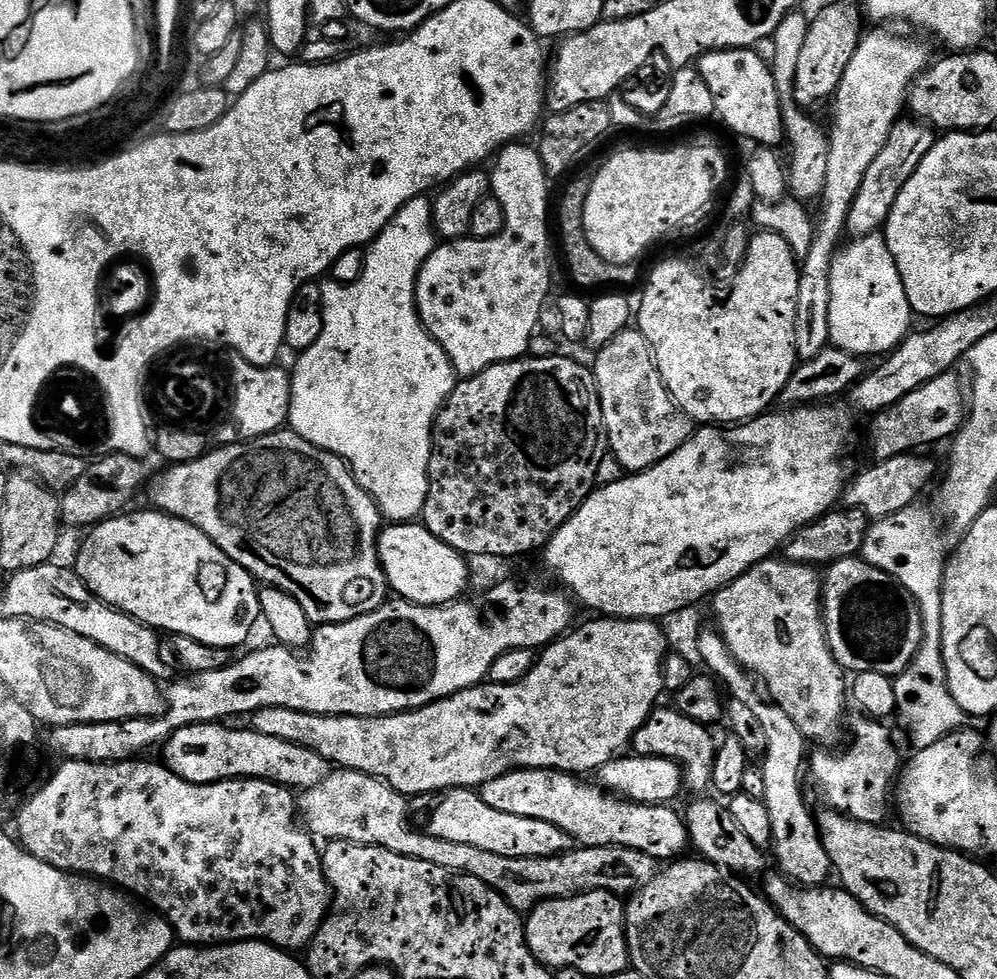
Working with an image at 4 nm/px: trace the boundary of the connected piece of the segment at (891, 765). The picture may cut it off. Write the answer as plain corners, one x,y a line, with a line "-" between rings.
859,718
852,724
852,745
845,752
816,750
810,756
812,784
829,809
842,812
858,822
883,825
890,812
890,789
902,768
902,756
887,723

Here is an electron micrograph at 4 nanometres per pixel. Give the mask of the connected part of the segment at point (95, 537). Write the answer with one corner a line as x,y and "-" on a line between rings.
159,510
147,511
136,512
133,516
128,516
129,514
117,514
107,520
101,520
99,524
95,525
87,533
89,536
85,538
84,545
81,546
80,553
76,556
76,564
74,563
74,571
80,575
84,585
98,599
106,602
110,607
117,608
118,611
125,612
136,620
141,620
143,624
148,624
161,633
167,634
167,632
172,632
171,635
173,637
185,636
186,638
194,638
211,648
235,650
239,644
246,643
248,635
252,632
252,627
256,624
256,620
258,624
258,621
261,619
260,593
257,581
253,580
252,575
245,568
238,566
238,562
234,562
222,549
214,546
214,542
210,542
210,538
206,538
206,534
202,534
202,530
198,530
198,526
190,526
190,522
179,520
176,516
168,516

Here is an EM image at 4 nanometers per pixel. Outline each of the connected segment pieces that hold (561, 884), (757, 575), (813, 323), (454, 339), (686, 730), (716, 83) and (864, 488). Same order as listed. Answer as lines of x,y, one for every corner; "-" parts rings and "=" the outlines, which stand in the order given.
332,770
329,771
328,777
318,782
318,786
305,788
299,793
298,816
303,827
321,841
349,840
352,844
372,844
375,848
385,848
394,854
402,854
406,858
418,858
422,862
442,866
446,872
463,872
465,876
478,878
486,882
486,886
493,888
511,908
515,908
521,914
531,912
543,900
557,900
559,896
578,896
582,892
593,890
631,894
646,886
646,882
655,878
658,871
658,861
655,858
633,848
580,846
565,852
563,856
550,858
506,858
498,854
490,854
490,850
478,850
478,846
466,846
462,842
446,842
437,836
429,836
427,831
420,829
419,832
418,829
412,828
411,822
408,821
408,804
409,801
405,797
376,776
347,770
=
769,558
725,588
719,588
711,597
711,604
712,616
716,619
715,631
726,642
730,654
738,658
741,666
756,677
763,691
790,716
794,726
802,730
805,741
816,743
816,746
836,746
840,740
844,700
846,704
846,672
834,658
824,633
821,573
811,564
=
869,31
863,37
858,46
858,50
854,54
854,58
850,58
850,66
846,66
846,74
842,74
842,82
838,86
834,97
834,105
836,104
836,113
832,116
832,128
830,124
830,163
826,169
826,186
824,194
819,201
820,217
815,217
815,232
813,241
810,243
810,254
800,264
800,277
798,278
798,306
796,307
796,317
794,318
794,338
796,339
796,358
797,361
803,362
814,358
818,354
822,354
824,348
830,344
830,270
832,269
832,260
836,257
838,245
845,239
846,229
848,226
848,215
850,214
850,206
854,206
854,198
858,198
858,186
862,186
862,178
866,178
866,170
870,170
870,162
874,162
874,158
878,158
878,153
881,152
882,146
886,146
886,138
890,138
890,130
896,125
896,121
901,119
902,113
905,111
906,101
908,99
908,89
915,82
917,76
928,67
930,57
928,57
928,48
920,40
911,40
908,36
899,36
896,32
872,32
=
513,142
499,149
495,153
495,160
496,169
491,169
490,172
490,192
501,203
502,210
504,211
505,222
503,230
488,240
465,238
463,240
441,243
428,255
416,279
416,312
420,315
420,320
424,323
425,330
434,338
434,342
438,342
438,346
442,346
442,350
446,350
446,358
450,358
456,375
460,378
476,376
482,370
507,360
521,359
529,351
527,348
532,344
532,335
536,332
536,323
539,322
540,315
544,312
544,303
547,302
548,291
552,288
552,268
548,265
548,220
550,224
548,184
550,184
550,177
548,177
546,170
542,166
540,153
533,145
531,148
528,142
=
657,707
652,711
647,722
632,735
631,751
638,756
664,756
680,765
684,773
684,788
687,791
704,794
713,787
712,761
714,759
714,740
705,725
686,718
686,714
676,711
675,707
=
727,48
717,52
708,52
700,57
698,70
702,74
702,82
710,86
710,94
714,94
715,115
736,136
745,136
753,140
756,146
776,146
785,139
782,110
780,109
780,95
772,77
772,70
767,59
759,56
759,51
750,48
=
906,452
886,461
877,460
870,463
865,472
860,472
857,476
855,473
851,477
850,483
844,489
843,503
849,508
862,510
873,521
886,518
890,514
898,514
898,510
913,507
936,472
935,466
920,455
924,454

